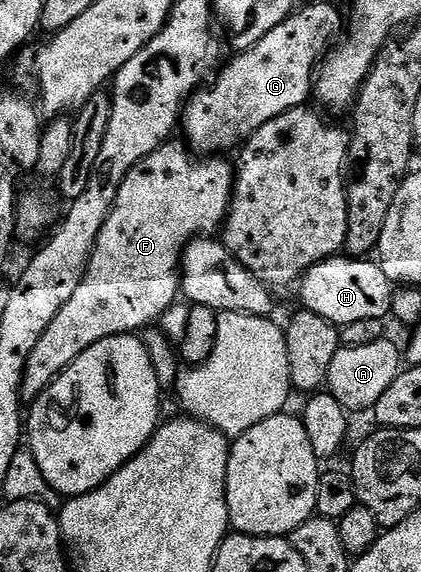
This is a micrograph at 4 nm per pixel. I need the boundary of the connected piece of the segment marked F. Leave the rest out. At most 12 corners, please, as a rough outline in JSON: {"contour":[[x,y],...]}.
{"contour":[[161,143],[126,173],[74,297],[26,363],[35,401],[181,294],[233,164]]}

